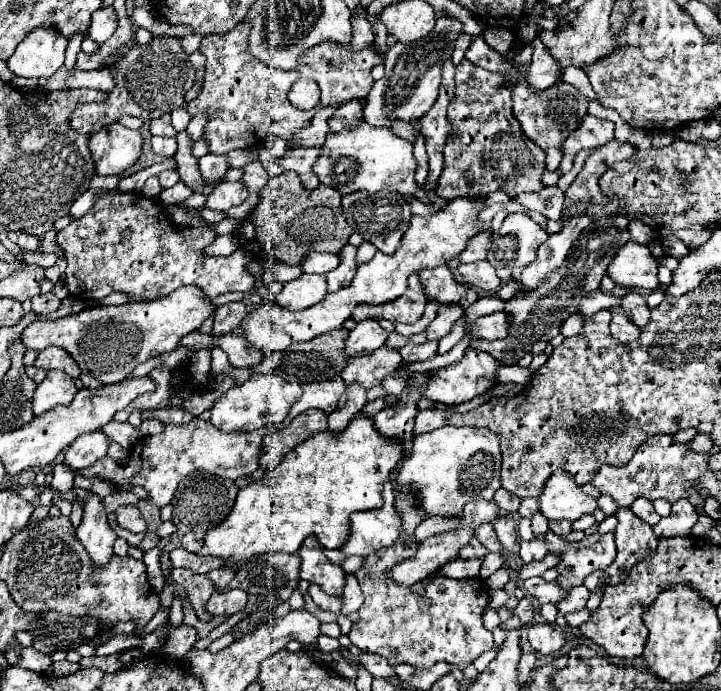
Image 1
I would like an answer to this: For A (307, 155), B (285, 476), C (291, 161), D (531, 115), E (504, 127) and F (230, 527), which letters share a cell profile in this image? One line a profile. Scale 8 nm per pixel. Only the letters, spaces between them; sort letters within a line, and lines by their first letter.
A C
B F
D
E

